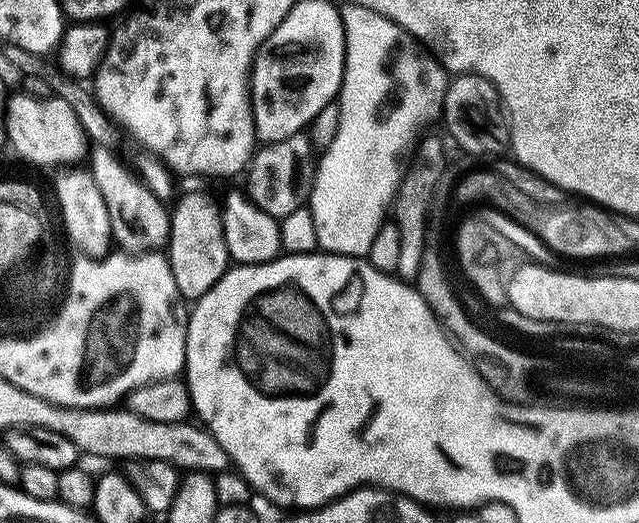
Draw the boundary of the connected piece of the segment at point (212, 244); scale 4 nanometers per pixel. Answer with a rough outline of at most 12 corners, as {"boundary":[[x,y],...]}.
{"boundary":[[186,194],[170,215],[168,257],[197,300],[232,259],[219,203]]}

